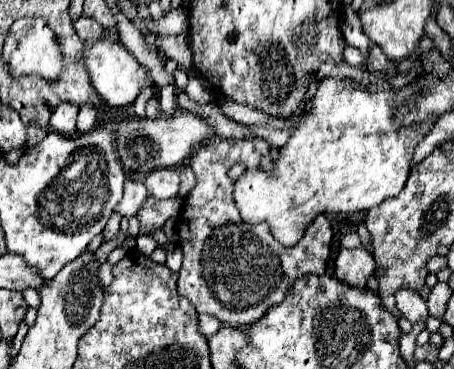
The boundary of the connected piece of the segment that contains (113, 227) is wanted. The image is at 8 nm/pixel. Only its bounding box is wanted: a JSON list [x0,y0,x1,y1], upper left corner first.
[104,212,122,240]

